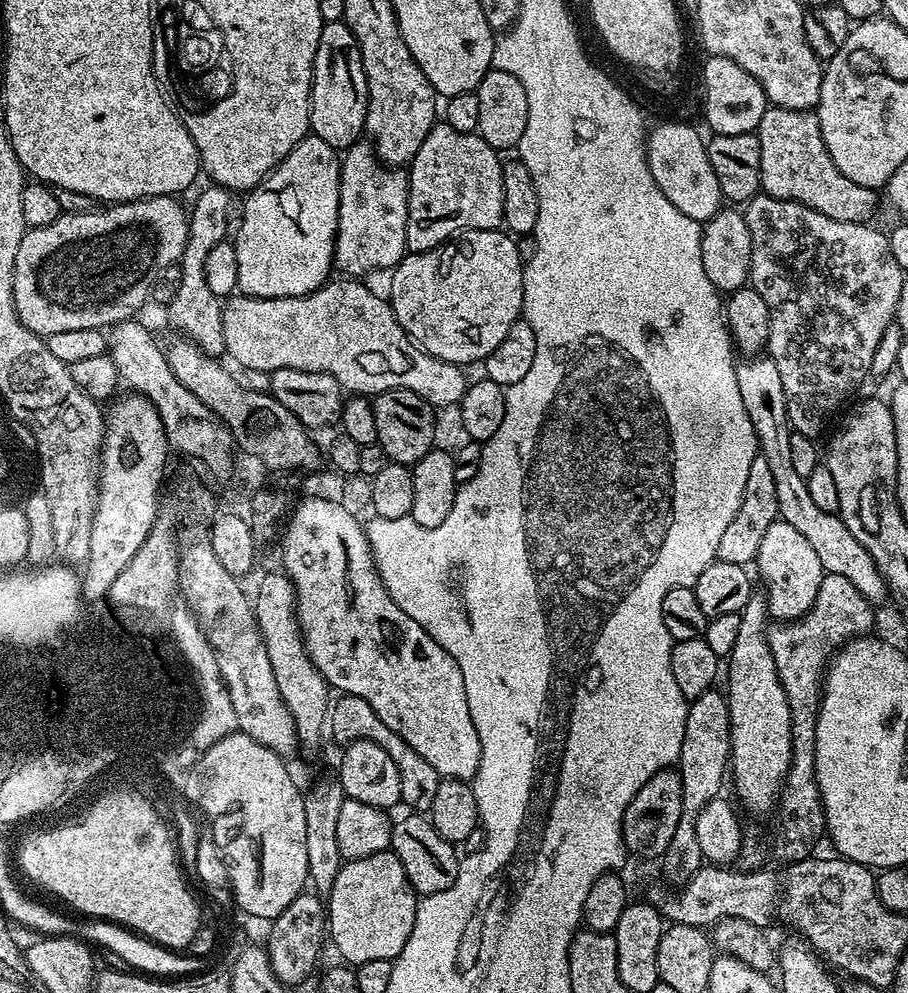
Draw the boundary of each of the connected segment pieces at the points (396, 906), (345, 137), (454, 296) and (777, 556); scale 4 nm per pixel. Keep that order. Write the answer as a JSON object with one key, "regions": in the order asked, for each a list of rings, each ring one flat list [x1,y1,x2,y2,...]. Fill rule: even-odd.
{"regions":[[[390,850,357,860,344,860,334,878,334,886,326,893,326,932,330,944,340,951,344,959,341,961,352,966,375,960,393,961,398,954,402,954,402,946,406,946,410,930,414,930,417,903,416,891,406,878,406,870,402,870,402,862,398,862]],[[343,20,327,21,312,63,312,109,308,111,311,135,322,138,326,146,343,150,365,135,367,113,368,83,358,42]],[[490,228,468,230,438,245,436,248,431,248,425,252,408,252,405,254,400,259,399,264,392,269,393,294,390,303,398,322,402,326,402,330,406,330,409,338,416,341,425,352,429,352,434,358,442,358,451,364,461,366,469,366,468,364,479,365,491,354,494,346,498,346,498,342,502,342,502,338,506,338,506,330,510,330,510,326,514,326,514,322,521,319,524,310,524,266,518,258,516,240,507,231]],[[779,518,763,536,754,568,760,571,760,580,764,583,762,592,768,601,768,615,776,622,799,620,808,613,814,606,814,598,818,598,818,588,822,586,822,578,826,575,810,542,806,542,805,536,799,530,794,530,790,522]]]}

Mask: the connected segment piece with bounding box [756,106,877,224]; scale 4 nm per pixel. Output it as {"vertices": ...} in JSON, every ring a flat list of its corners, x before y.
{"vertices":[[770,106,762,114,756,137,762,150,760,187,767,195,805,204,828,218,838,218,838,222,863,224,873,219,877,193,871,188,863,188,858,182,850,182,850,178,834,166,815,111]]}

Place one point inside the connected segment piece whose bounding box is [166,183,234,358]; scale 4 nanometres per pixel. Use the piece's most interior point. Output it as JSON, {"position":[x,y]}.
{"position":[195,310]}

